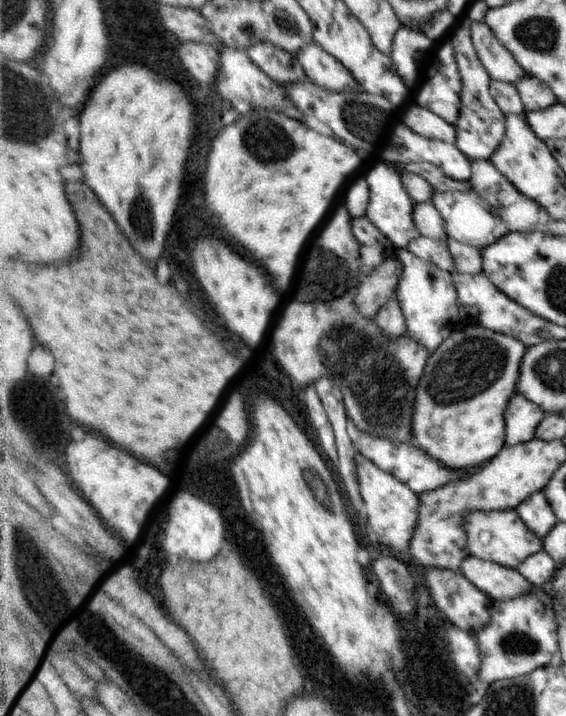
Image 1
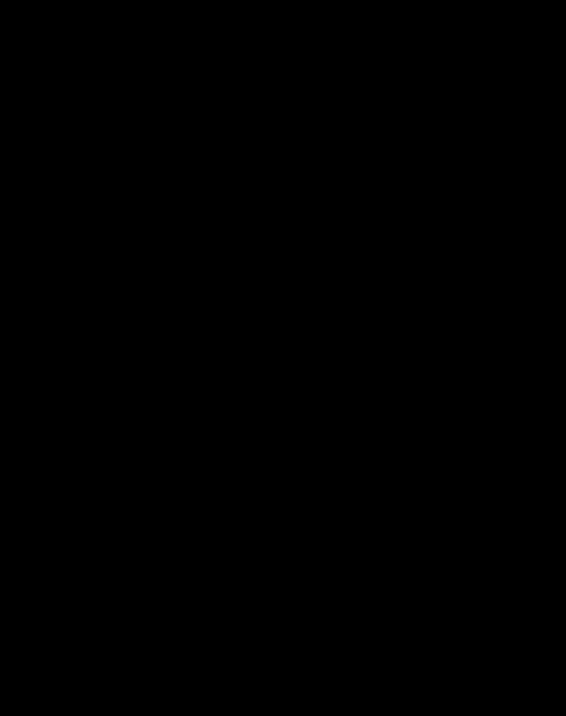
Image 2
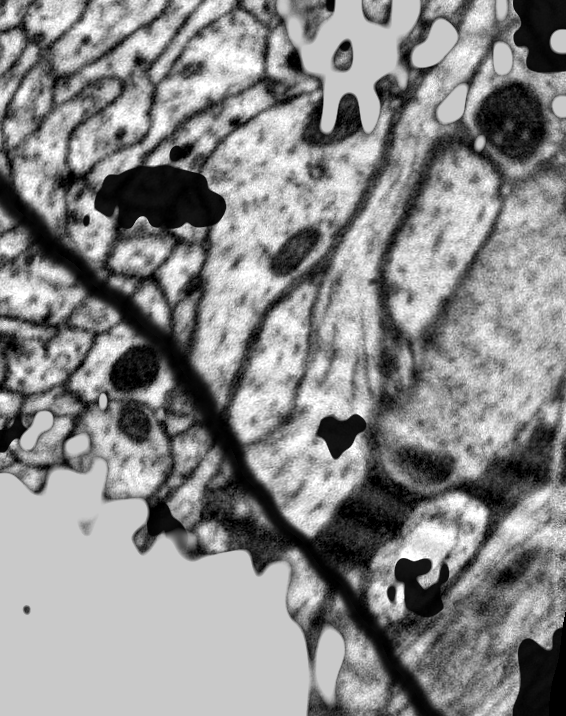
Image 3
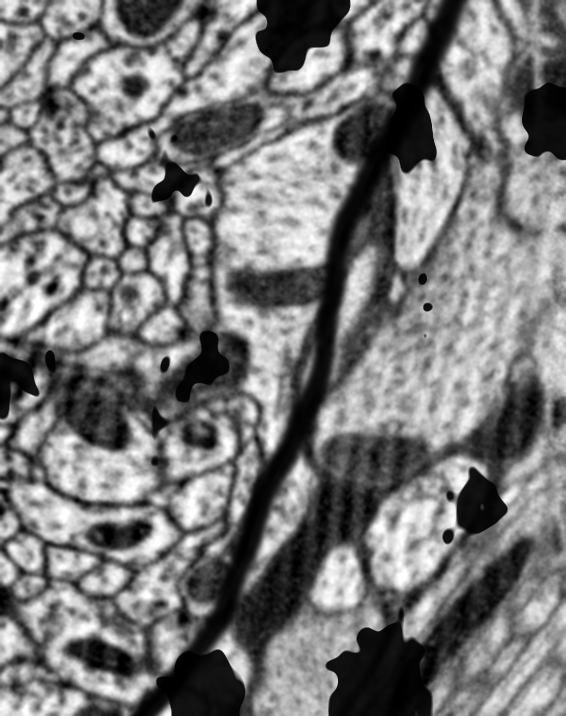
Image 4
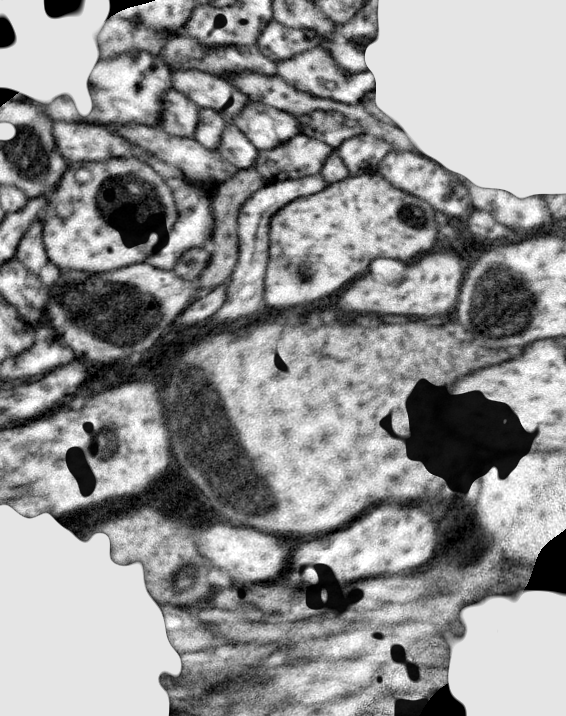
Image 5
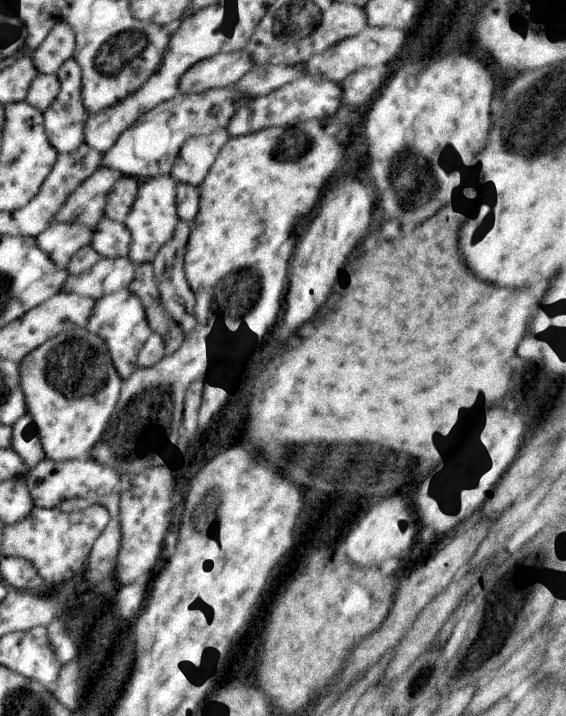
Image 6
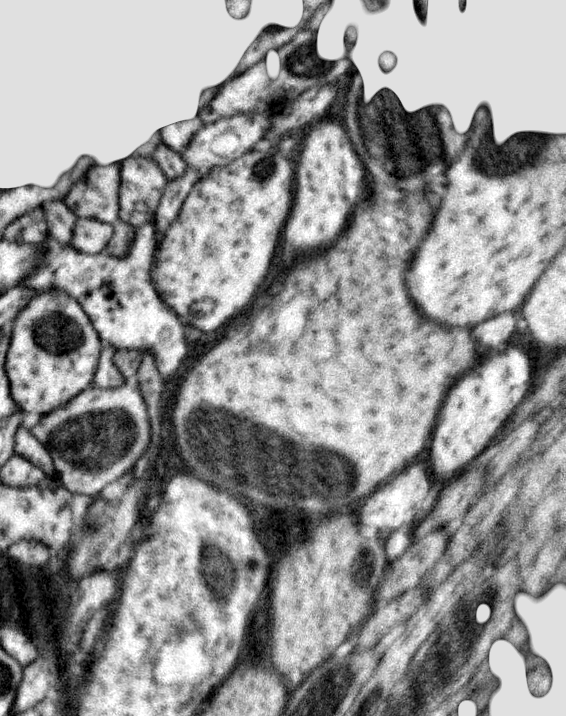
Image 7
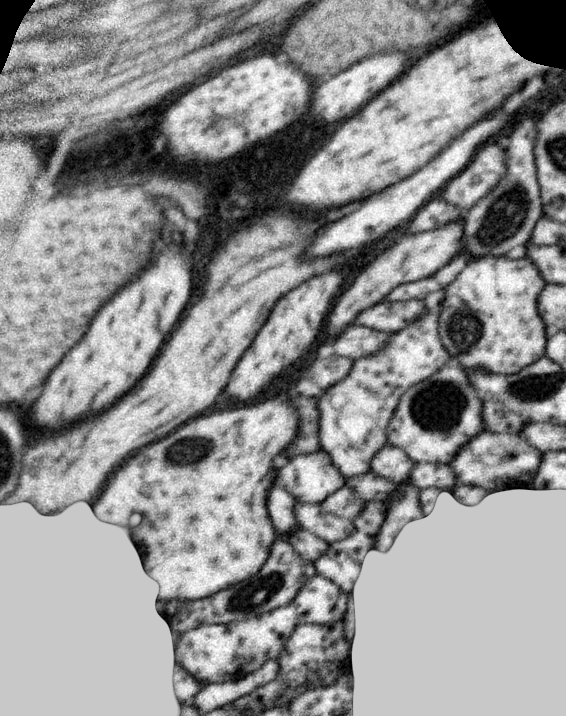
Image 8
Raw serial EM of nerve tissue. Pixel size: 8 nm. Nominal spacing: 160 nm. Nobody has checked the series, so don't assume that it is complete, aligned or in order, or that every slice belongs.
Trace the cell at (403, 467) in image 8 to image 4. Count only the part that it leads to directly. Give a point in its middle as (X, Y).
(169, 325)

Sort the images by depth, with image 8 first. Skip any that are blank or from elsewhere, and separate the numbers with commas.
8, 3, 4, 1, 6, 5, 7

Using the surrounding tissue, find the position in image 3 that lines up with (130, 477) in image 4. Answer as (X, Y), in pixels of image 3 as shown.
(127, 449)

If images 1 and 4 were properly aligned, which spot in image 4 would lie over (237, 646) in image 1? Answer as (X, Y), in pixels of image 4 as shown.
(307, 672)

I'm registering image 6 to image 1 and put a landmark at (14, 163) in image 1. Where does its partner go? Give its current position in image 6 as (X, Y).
(555, 168)

